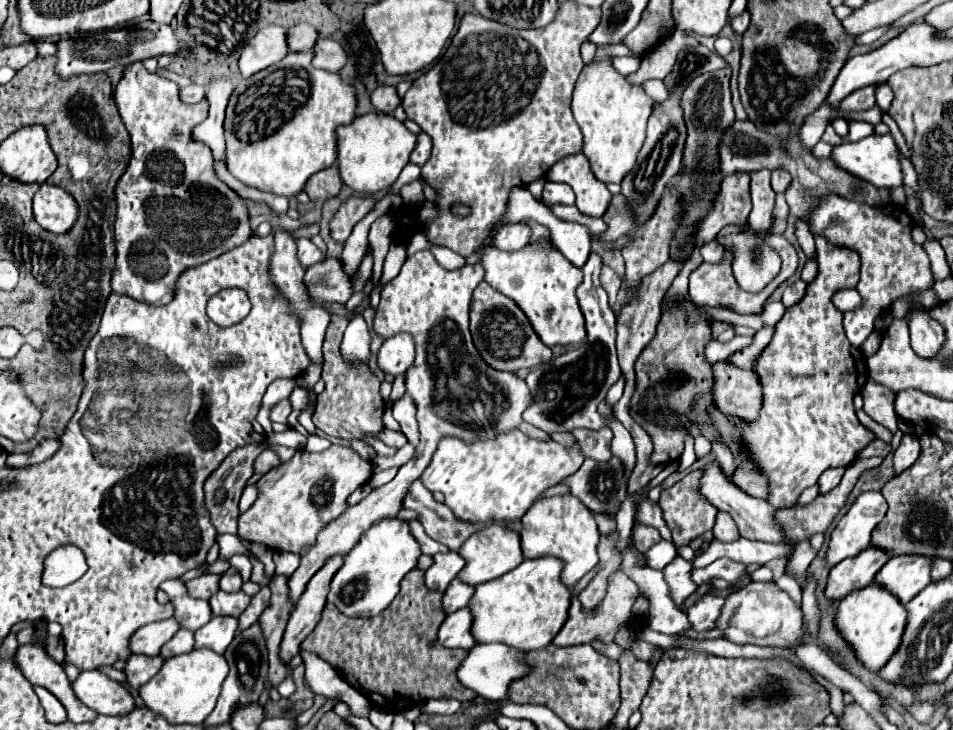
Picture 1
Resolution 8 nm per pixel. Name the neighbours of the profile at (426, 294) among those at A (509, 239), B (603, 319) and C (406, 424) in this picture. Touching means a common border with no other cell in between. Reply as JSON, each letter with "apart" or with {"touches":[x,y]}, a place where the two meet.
{"A":"apart","B":{"touches":[530,398]},"C":{"touches":[415,417]}}

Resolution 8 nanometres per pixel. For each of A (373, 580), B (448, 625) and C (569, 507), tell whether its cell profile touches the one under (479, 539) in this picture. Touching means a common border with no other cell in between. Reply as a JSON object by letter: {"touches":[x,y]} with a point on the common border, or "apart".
{"A":"apart","B":"apart","C":{"touches":[520,544]}}

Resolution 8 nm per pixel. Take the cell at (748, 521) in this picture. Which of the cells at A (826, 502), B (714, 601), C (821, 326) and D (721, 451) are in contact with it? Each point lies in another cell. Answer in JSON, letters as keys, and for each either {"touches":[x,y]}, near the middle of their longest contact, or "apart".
{"A":{"touches":[779,526]},"B":"apart","C":{"touches":[770,504]},"D":{"touches":[722,469]}}

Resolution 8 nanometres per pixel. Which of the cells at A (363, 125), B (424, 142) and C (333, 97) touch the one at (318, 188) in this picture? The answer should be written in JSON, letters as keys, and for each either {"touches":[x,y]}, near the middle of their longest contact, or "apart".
{"A":{"touches":[340,174]},"B":"apart","C":{"touches":[316,174]}}

